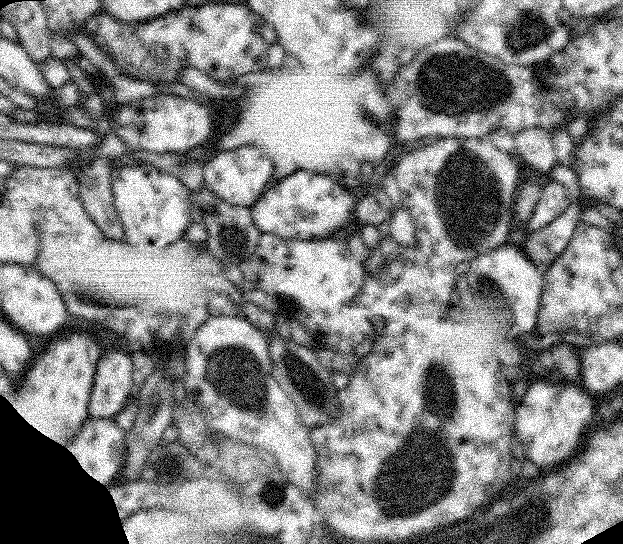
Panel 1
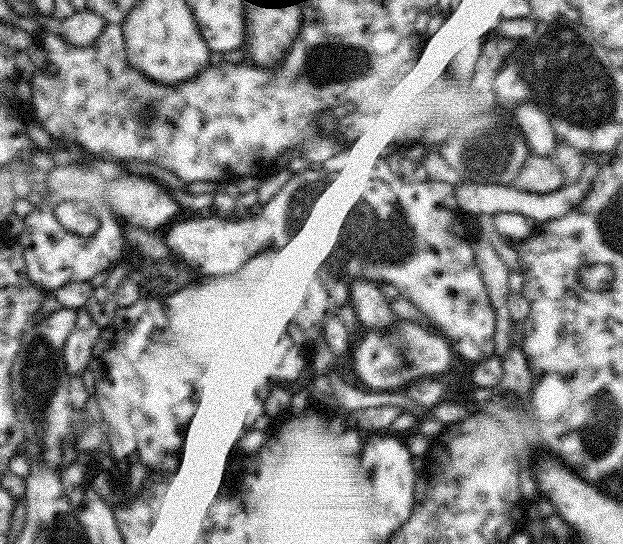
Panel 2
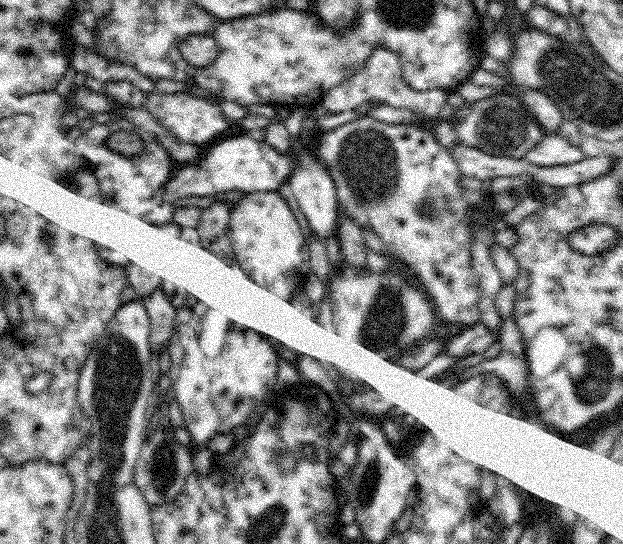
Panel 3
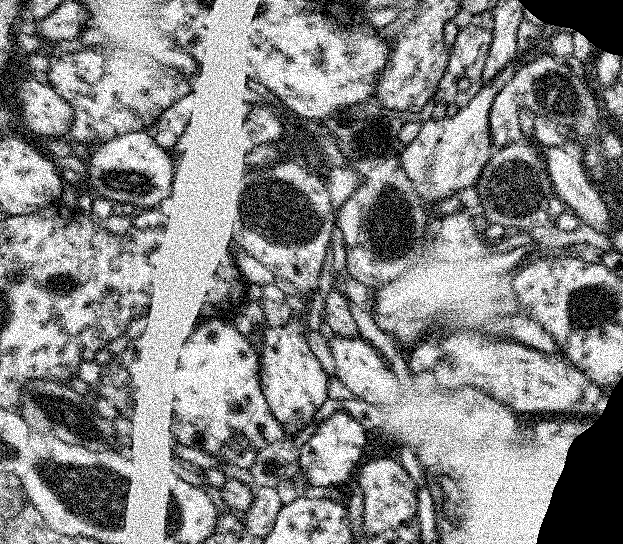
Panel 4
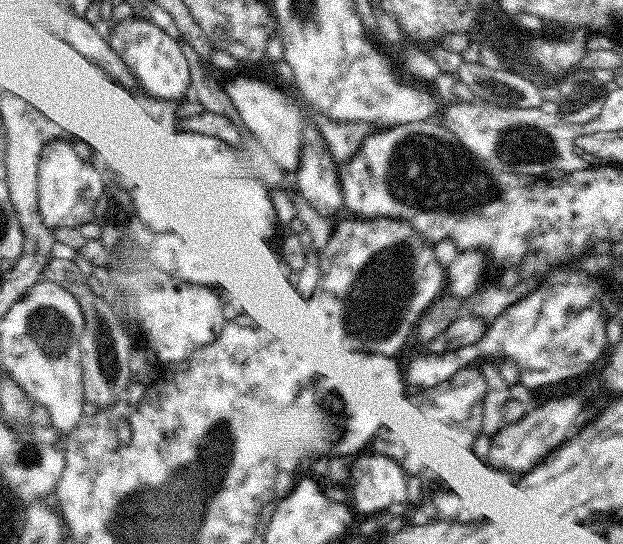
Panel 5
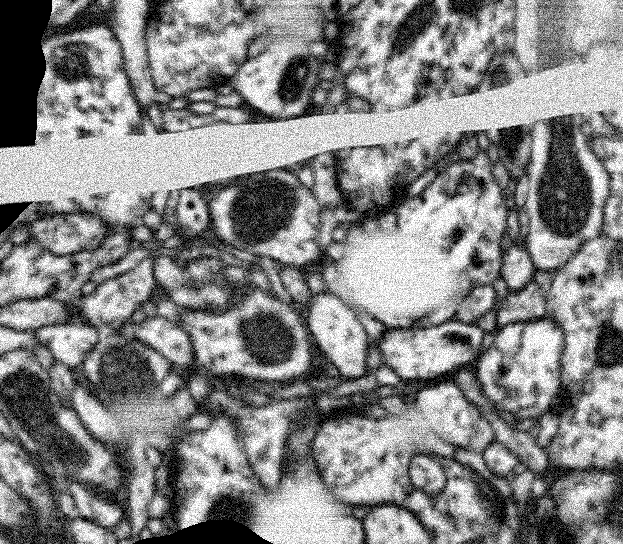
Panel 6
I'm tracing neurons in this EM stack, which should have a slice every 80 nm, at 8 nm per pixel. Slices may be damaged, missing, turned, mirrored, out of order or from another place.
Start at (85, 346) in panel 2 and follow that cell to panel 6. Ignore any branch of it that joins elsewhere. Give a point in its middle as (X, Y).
(517, 272)

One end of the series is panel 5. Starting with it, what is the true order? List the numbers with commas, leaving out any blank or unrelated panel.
5, 1, 4, 6, 3, 2

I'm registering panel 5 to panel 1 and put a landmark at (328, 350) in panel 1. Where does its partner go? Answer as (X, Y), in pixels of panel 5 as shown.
(139, 359)

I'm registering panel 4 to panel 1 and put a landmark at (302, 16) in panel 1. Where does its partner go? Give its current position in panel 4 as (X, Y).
(479, 360)

